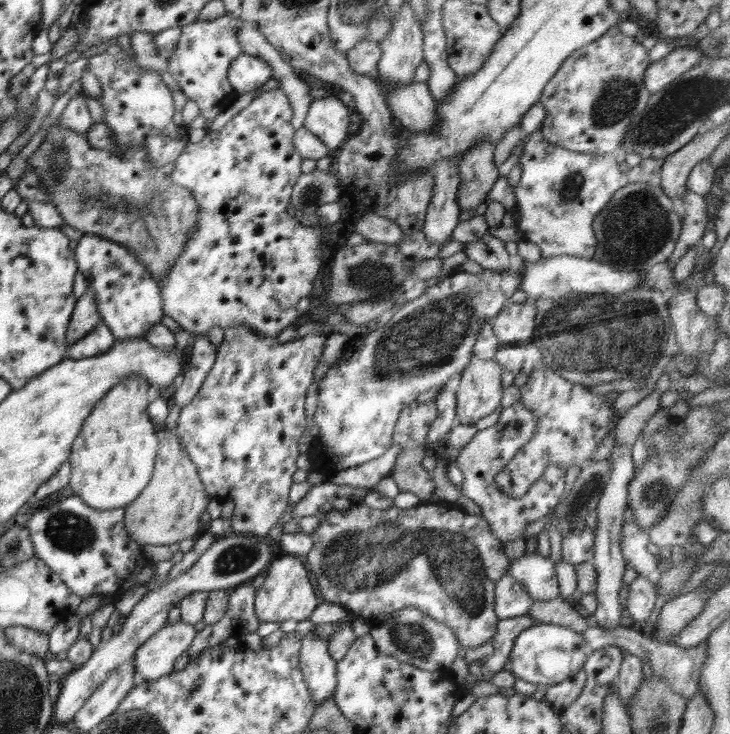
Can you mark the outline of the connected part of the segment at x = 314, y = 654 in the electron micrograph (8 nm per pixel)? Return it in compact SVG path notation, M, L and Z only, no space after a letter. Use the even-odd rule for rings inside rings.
M309 632L301 640L299 668L318 708L336 689L337 660L330 656L328 637L316 637Z

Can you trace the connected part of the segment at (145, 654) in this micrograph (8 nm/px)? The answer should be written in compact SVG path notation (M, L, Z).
M184 621L166 623L148 637L134 653L138 680L151 682L174 670L178 656L184 654L196 636L194 625Z

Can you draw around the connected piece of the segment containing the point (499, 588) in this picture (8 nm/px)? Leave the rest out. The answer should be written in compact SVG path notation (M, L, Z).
M504 575L496 583L494 612L499 620L527 614L535 602L523 584L511 576Z

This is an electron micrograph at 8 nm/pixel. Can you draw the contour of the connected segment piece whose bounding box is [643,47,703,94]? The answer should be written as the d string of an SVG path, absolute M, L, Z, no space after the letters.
M682 47L674 49L656 62L651 62L644 73L643 84L646 91L650 94L659 92L680 74L696 66L702 58L700 50Z

